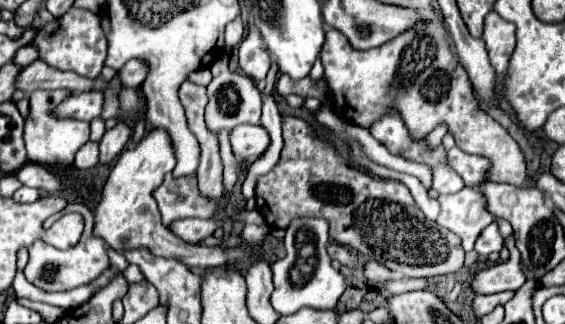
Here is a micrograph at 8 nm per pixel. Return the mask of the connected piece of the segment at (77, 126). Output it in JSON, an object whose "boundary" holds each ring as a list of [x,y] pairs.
{"boundary":[[[58,89],[58,91],[34,91],[30,95],[30,113],[24,125],[24,143],[28,151],[28,161],[36,161],[40,165],[54,165],[54,163],[72,163],[76,151],[88,141],[90,125],[88,121],[78,121],[72,117],[56,117],[56,107],[68,99],[72,93]]]}

